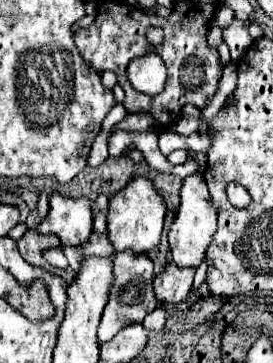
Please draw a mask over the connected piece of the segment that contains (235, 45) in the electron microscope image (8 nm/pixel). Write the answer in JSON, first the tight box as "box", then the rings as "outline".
{"box":[223,18,253,62],"outline":[[[233,18],[231,24],[227,28],[223,28],[223,42],[229,46],[231,58],[237,62],[247,52],[247,48],[253,42],[253,38],[249,36],[247,24],[237,20],[237,18]]]}

